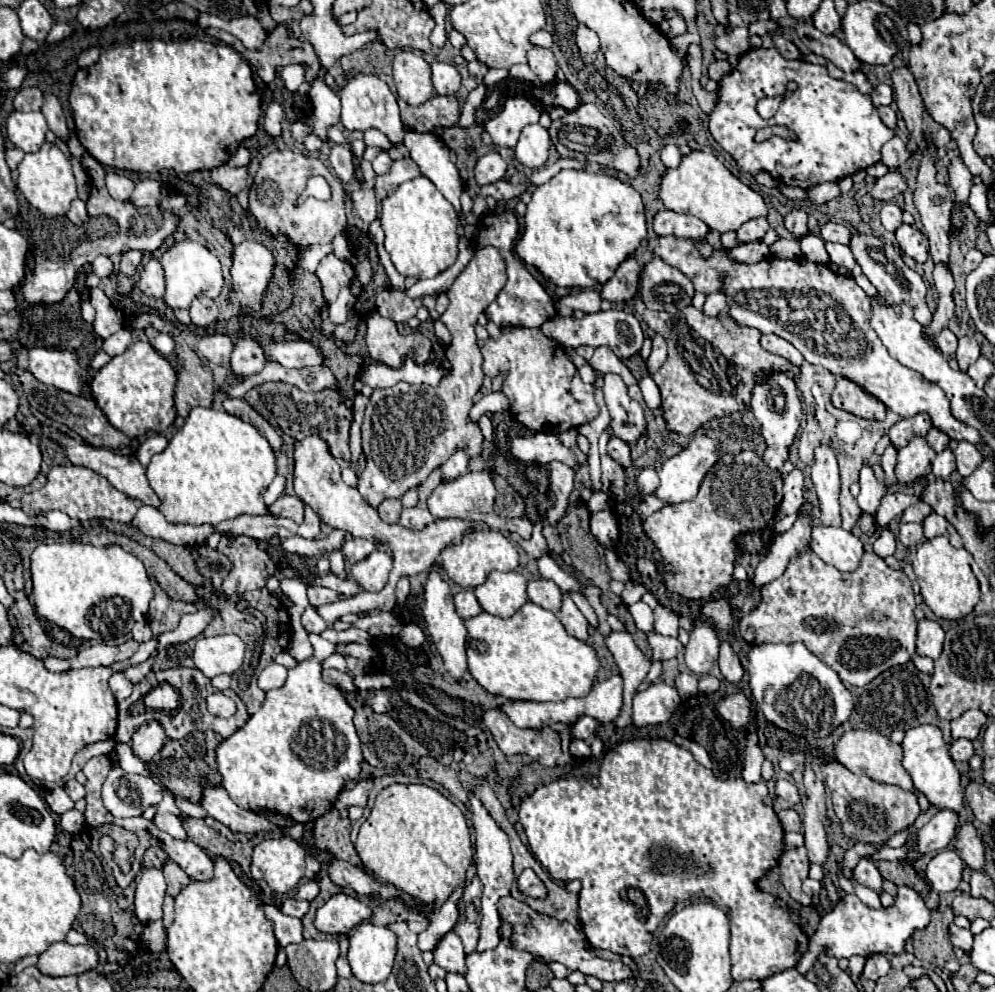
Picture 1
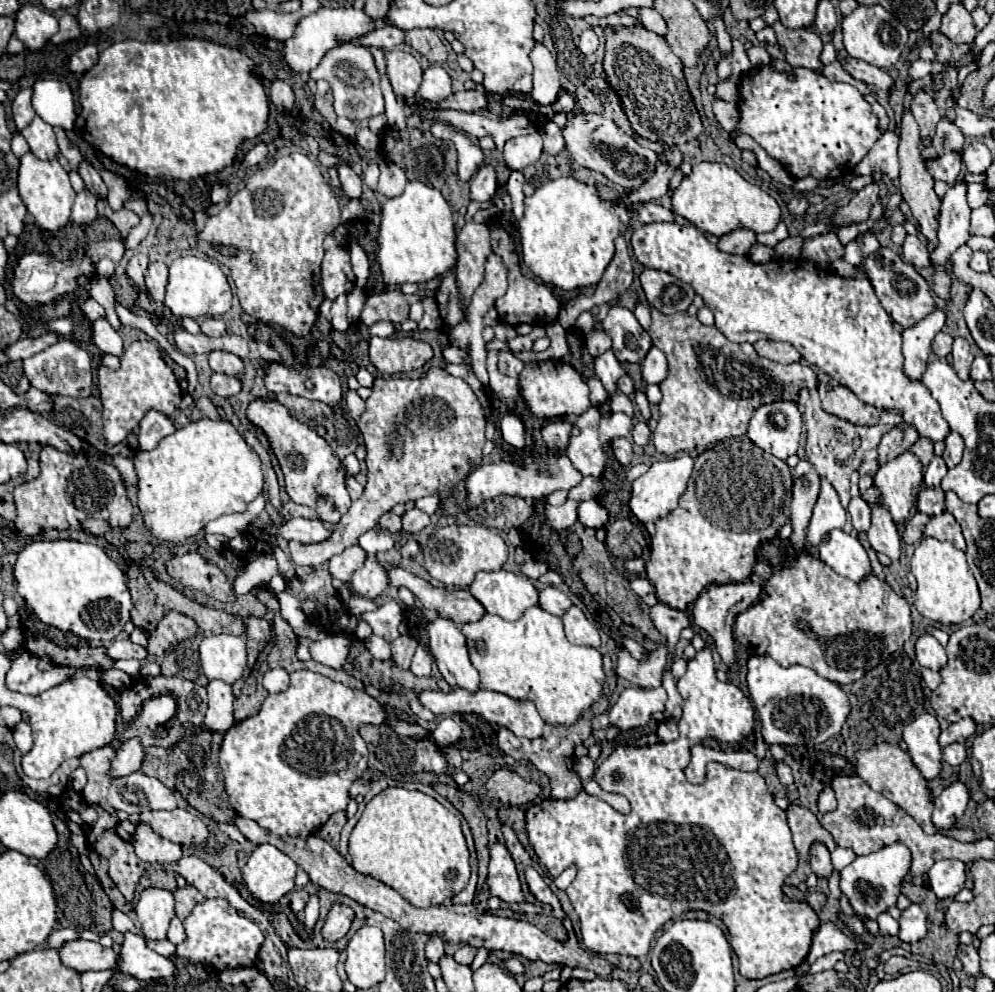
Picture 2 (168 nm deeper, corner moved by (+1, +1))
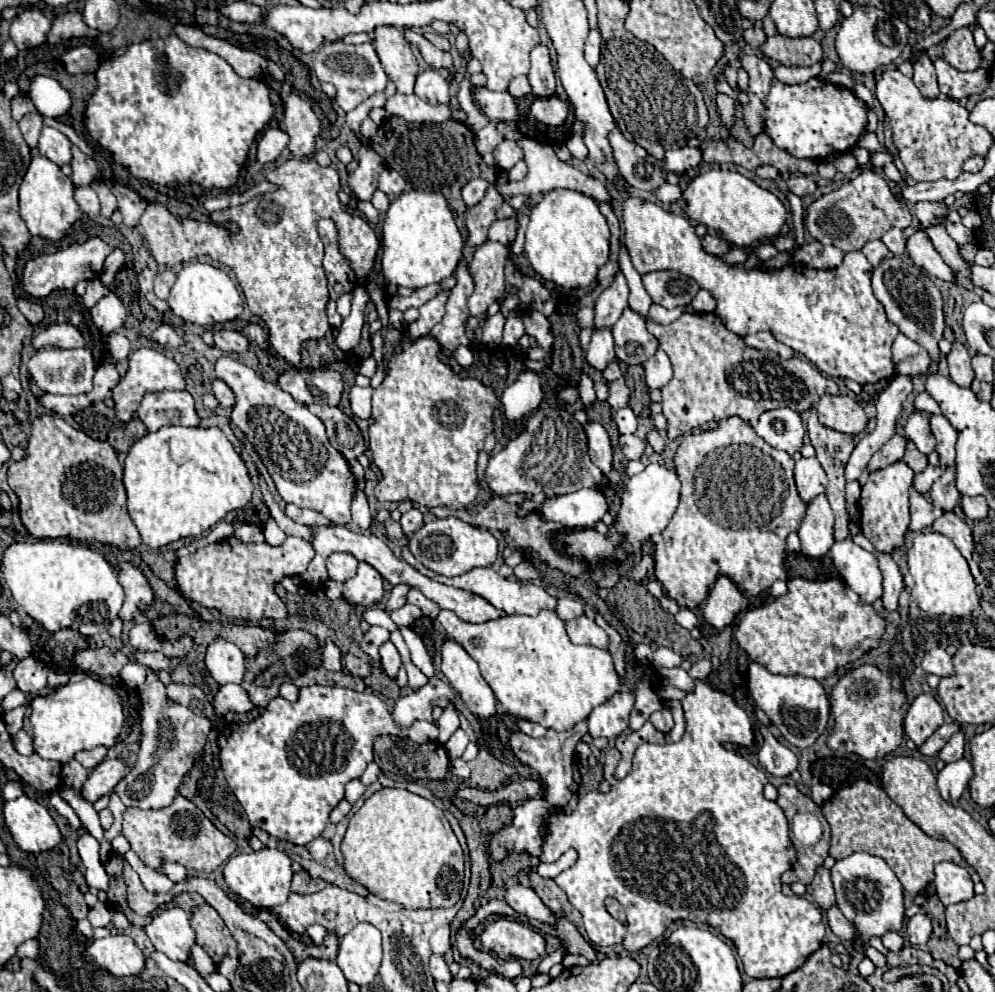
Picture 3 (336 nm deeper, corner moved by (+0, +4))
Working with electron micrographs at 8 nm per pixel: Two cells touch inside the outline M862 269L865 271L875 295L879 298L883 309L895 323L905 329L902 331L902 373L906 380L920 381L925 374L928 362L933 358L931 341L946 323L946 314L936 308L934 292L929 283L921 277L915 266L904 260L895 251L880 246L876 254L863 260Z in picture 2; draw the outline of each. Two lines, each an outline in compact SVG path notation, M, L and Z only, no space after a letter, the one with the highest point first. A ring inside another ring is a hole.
M880 246L876 254L864 258L861 267L865 271L875 295L877 295L881 305L883 305L883 309L903 329L914 327L916 323L919 323L919 321L935 311L935 294L932 292L929 283L921 277L915 266L906 262L895 251Z
M935 308L933 313L916 323L914 327L902 331L902 373L906 380L920 381L928 362L933 358L931 341L946 323L946 314Z

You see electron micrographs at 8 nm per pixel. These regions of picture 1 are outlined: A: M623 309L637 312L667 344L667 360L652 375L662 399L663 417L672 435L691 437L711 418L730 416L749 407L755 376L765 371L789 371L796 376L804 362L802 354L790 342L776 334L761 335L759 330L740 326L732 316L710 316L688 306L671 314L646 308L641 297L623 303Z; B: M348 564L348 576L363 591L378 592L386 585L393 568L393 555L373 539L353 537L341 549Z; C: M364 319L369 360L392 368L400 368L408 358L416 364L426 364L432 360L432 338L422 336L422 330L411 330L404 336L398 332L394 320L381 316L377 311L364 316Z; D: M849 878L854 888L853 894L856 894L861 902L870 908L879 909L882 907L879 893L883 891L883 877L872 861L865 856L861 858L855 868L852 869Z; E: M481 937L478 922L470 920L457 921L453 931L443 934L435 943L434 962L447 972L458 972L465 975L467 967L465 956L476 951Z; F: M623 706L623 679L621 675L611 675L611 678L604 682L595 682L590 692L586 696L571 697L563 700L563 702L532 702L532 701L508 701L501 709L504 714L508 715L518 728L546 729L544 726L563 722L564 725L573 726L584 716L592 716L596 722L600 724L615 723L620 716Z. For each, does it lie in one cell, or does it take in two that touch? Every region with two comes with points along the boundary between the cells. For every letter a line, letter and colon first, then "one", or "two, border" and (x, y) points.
A: two, border (761, 335), (759, 343), (767, 351), (781, 355), (797, 367)
B: two, border (379, 547), (363, 558), (348, 566)
C: one
D: two, border (852, 874), (857, 881), (878, 893)
E: two, border (453, 930), (462, 942), (463, 950), (467, 954)
F: one

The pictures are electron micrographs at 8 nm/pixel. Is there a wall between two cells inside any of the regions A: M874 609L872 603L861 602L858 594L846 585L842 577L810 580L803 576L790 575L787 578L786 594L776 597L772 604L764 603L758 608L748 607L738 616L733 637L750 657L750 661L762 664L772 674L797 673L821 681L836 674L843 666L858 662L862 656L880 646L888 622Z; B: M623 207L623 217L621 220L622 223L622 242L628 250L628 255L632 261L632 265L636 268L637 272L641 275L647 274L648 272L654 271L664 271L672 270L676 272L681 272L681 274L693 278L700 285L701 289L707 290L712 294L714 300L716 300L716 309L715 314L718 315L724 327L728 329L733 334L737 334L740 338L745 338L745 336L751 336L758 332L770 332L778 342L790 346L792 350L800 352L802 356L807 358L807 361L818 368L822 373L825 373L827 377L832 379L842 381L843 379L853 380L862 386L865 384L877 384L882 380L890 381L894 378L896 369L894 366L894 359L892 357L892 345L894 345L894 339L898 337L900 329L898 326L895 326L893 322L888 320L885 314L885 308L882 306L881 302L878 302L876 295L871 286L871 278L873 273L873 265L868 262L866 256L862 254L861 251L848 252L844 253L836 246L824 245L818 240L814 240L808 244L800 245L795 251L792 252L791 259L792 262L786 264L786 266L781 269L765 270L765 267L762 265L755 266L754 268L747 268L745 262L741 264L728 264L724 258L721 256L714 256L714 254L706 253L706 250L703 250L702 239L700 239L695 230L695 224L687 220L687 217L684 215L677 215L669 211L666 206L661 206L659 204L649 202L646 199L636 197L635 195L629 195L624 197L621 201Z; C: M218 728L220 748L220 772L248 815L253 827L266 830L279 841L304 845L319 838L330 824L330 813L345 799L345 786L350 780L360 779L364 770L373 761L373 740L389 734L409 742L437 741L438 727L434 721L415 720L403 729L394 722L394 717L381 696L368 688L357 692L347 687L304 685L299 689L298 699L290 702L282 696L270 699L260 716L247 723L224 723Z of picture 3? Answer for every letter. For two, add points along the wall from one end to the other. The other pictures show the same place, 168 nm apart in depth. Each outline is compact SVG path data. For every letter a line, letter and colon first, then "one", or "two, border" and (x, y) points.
A: one
B: two, border (846, 253), (837, 266), (828, 269), (818, 269), (792, 262)
C: one

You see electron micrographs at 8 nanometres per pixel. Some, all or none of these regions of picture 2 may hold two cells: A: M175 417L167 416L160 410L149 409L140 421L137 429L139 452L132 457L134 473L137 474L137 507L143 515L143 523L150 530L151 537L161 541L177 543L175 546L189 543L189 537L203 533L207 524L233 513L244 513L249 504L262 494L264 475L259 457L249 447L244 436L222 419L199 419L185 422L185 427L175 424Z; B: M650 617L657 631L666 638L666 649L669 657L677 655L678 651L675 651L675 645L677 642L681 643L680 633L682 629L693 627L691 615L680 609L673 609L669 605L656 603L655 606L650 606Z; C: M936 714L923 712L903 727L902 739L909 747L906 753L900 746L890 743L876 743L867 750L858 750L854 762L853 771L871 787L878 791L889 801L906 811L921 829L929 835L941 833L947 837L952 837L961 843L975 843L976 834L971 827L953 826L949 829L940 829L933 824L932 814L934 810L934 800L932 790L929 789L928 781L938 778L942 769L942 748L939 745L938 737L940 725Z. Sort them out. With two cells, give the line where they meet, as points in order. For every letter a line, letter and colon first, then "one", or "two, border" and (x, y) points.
A: two, border (179, 425), (173, 432), (164, 436), (153, 448), (140, 450)
B: one
C: two, border (908, 751), (912, 762), (927, 781)

